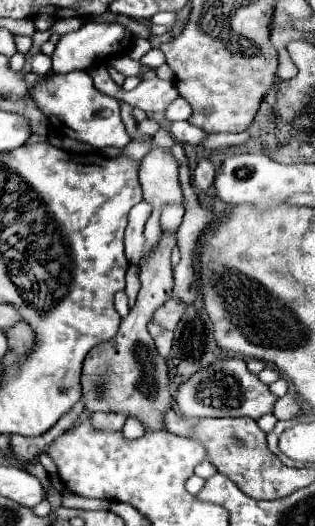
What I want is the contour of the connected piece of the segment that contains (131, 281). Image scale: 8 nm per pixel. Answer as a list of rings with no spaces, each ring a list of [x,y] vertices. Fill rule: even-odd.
[[[131,265],[131,267],[127,269],[127,287],[125,287],[129,307],[135,305],[139,292],[139,277],[137,277],[137,275],[139,275],[139,265]]]

